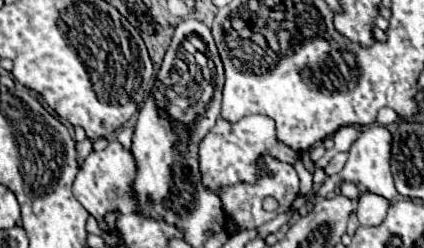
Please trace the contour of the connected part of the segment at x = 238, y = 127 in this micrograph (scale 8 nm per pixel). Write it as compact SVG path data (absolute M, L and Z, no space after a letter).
M250 115L240 119L238 123L228 123L224 119L218 119L212 131L206 135L206 139L200 143L200 171L204 185L214 193L218 193L220 185L234 185L238 181L254 183L258 177L254 163L262 153L270 153L272 157L284 163L294 163L294 159L298 157L298 153L294 153L290 147L282 145L276 139L274 121L270 117Z

